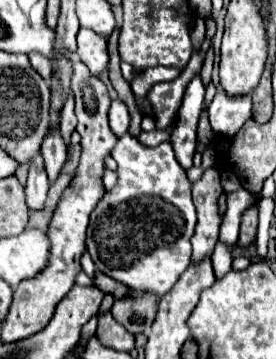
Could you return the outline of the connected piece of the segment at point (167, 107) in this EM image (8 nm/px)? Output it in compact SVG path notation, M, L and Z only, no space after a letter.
M212 17L206 19L206 43L202 45L202 51L200 53L194 53L190 57L190 63L186 65L186 69L182 69L180 77L170 81L170 83L156 83L150 93L148 93L148 101L152 103L154 111L156 111L156 127L158 129L168 129L172 123L174 123L174 115L176 115L176 109L180 107L182 103L182 95L184 95L184 87L188 87L190 79L194 79L200 69L202 69L202 63L206 59L206 51L210 49L210 43L212 43L212 37L216 35L216 21Z

